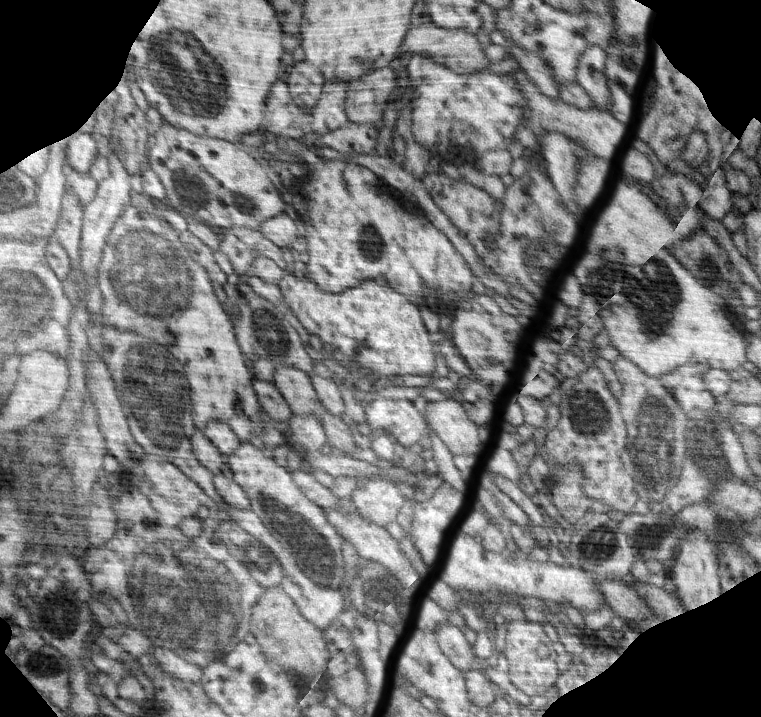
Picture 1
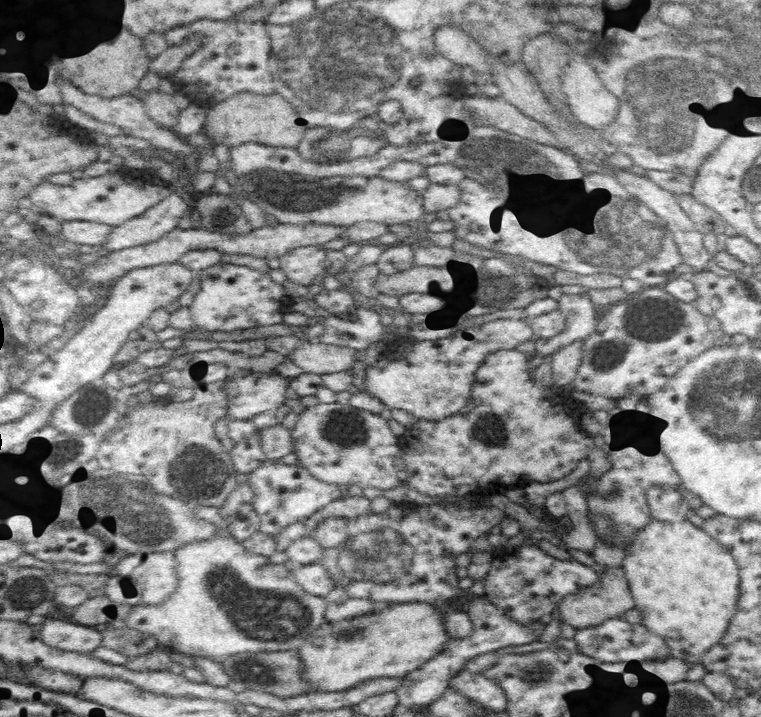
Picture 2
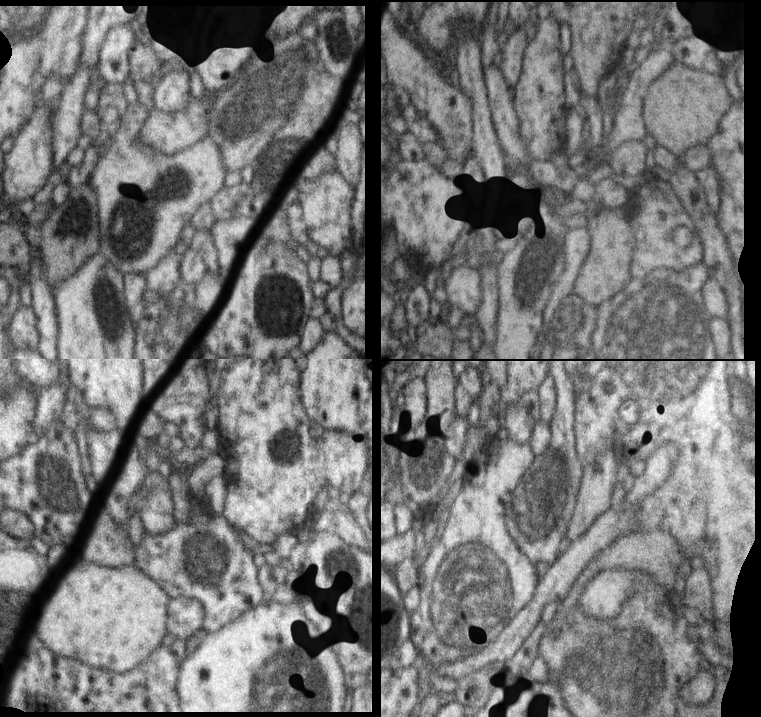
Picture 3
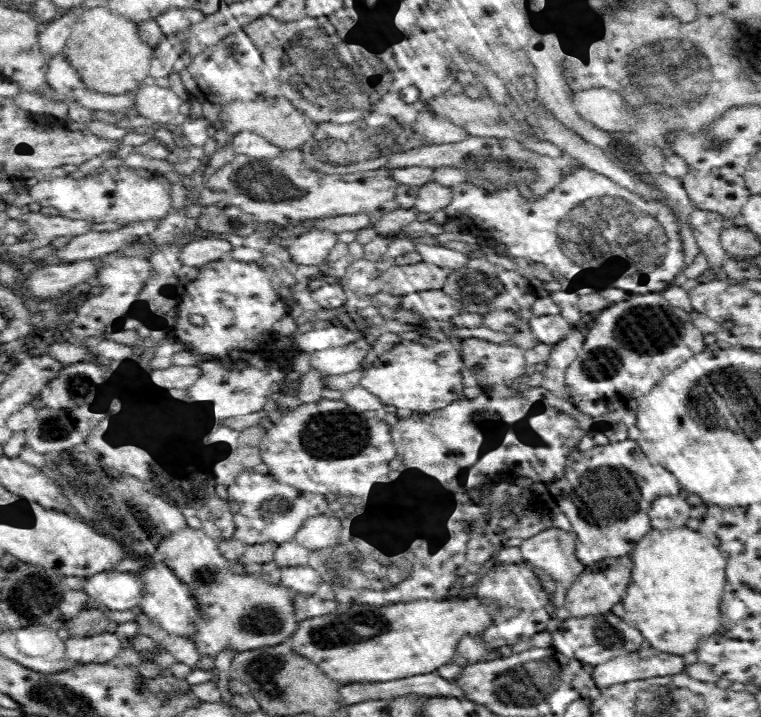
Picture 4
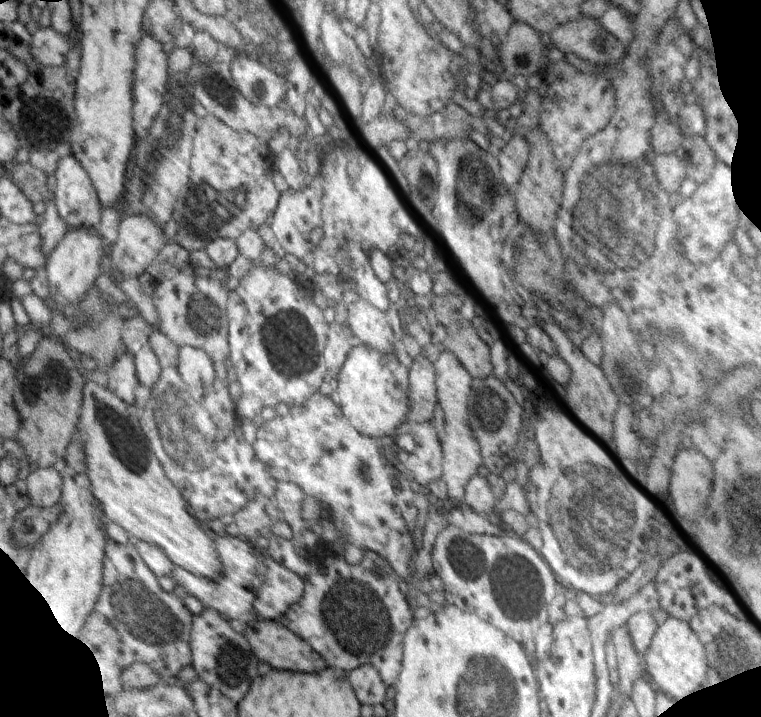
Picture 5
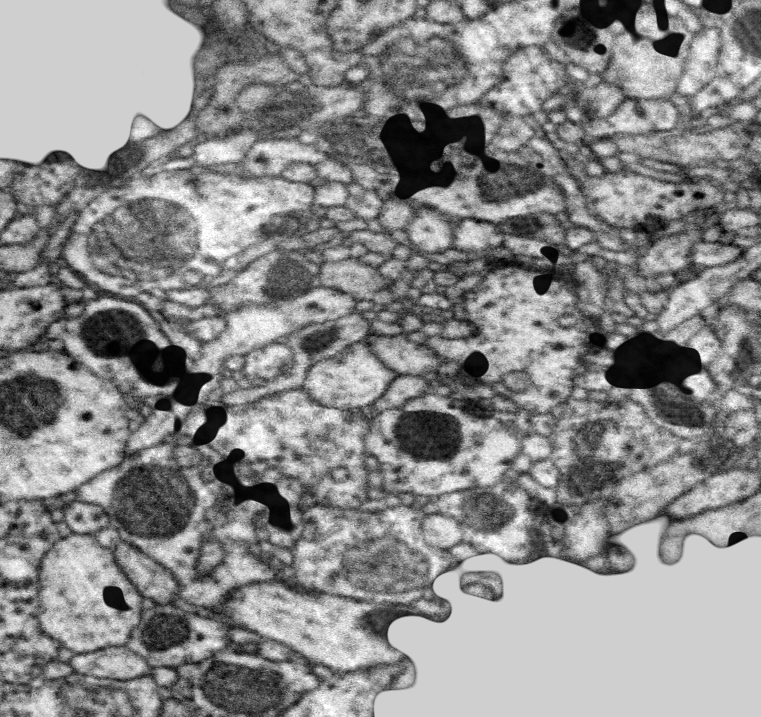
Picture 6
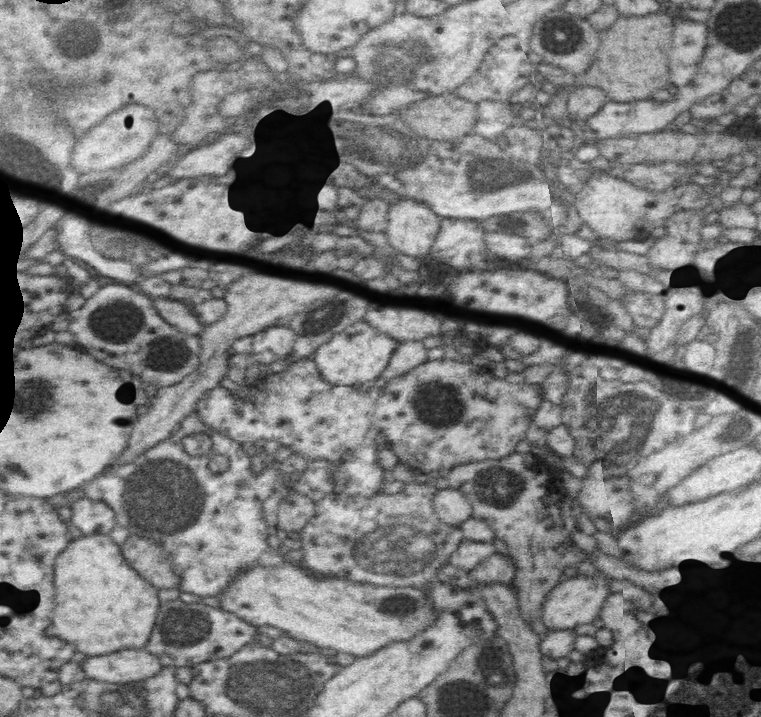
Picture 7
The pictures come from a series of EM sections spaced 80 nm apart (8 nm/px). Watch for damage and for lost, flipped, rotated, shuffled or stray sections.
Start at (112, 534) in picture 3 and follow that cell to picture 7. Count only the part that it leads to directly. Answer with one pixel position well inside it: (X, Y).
(142, 555)

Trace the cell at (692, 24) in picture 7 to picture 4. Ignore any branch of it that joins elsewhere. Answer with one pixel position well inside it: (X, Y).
(61, 76)

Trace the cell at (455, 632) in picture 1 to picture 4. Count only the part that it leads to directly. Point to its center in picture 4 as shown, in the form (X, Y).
(47, 228)

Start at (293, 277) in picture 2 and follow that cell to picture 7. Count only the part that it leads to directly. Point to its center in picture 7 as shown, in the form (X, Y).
(411, 227)

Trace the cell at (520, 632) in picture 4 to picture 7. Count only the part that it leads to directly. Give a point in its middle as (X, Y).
(208, 526)

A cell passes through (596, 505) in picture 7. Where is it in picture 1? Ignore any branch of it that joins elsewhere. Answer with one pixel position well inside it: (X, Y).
(665, 318)

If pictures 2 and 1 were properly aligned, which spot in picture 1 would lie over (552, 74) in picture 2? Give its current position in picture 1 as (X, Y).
(48, 423)

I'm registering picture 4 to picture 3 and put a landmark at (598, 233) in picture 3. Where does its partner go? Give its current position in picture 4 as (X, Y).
(236, 129)

